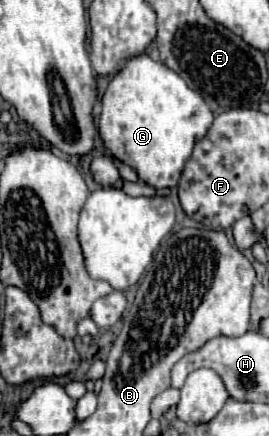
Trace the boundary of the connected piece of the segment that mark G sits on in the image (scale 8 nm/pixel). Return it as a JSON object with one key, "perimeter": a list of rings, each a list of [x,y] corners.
{"perimeter":[[[140,54],[130,58],[110,80],[102,96],[98,134],[106,150],[116,160],[132,166],[146,184],[152,188],[170,188],[178,184],[194,142],[206,134],[212,120],[214,114],[200,94],[190,90],[186,82],[162,62]]]}

